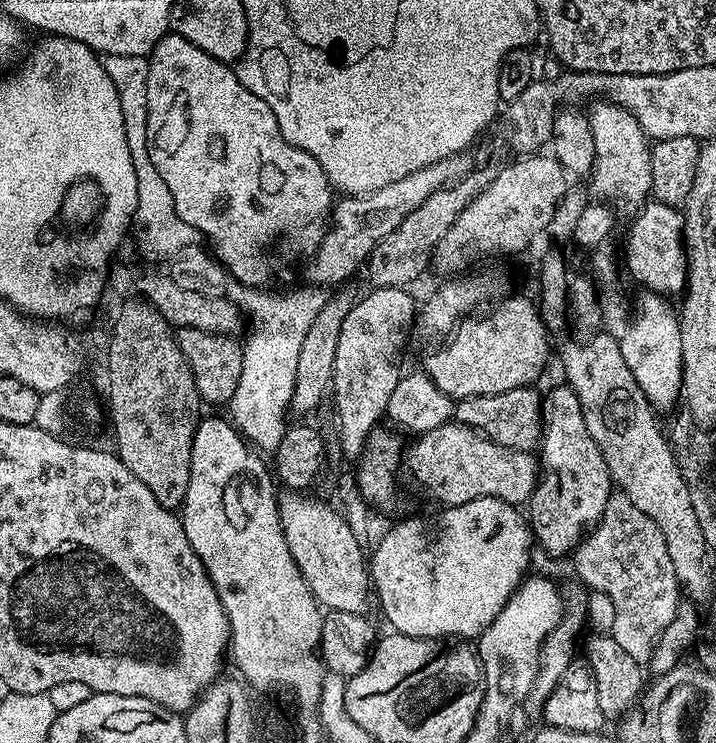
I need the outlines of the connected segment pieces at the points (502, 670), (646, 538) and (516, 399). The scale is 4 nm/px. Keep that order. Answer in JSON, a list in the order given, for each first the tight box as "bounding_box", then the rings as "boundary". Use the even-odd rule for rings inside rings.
[{"bounding_box":[478,575,561,717],"boundary":[[[529,575],[512,593],[494,618],[494,622],[490,622],[488,629],[478,637],[479,655],[486,658],[482,664],[484,701],[480,707],[484,716],[511,717],[520,700],[529,697],[537,670],[540,644],[548,636],[550,626],[561,619],[559,590],[548,580],[543,580],[540,576],[531,576]]]},{"bounding_box":[574,491,678,662],"boundary":[[[613,491],[606,502],[606,510],[596,521],[594,527],[581,539],[574,549],[576,556],[576,572],[585,584],[585,589],[593,592],[604,592],[614,602],[614,626],[610,639],[620,647],[623,655],[641,662],[649,659],[653,644],[660,633],[675,619],[678,611],[675,596],[678,586],[672,579],[672,569],[666,550],[666,538],[662,538],[662,530],[630,498],[622,491]]]},{"bounding_box":[454,387,544,452],"boundary":[[[535,387],[515,388],[506,390],[502,394],[490,394],[489,396],[472,396],[468,400],[459,401],[454,408],[455,423],[465,424],[483,432],[489,440],[502,446],[510,446],[523,452],[532,452],[540,443],[540,437],[544,435],[544,413],[542,411],[541,393],[536,393]]]}]

